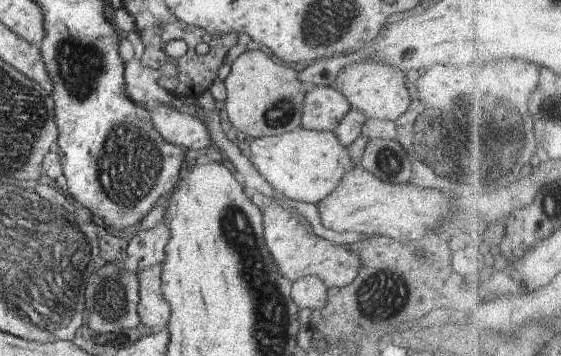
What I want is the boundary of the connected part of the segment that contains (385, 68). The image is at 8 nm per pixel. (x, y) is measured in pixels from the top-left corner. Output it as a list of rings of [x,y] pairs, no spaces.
[[[365,60],[347,66],[336,79],[334,88],[352,108],[364,113],[366,118],[389,120],[395,123],[408,111],[412,101],[403,81],[405,77],[405,72],[394,66]]]

